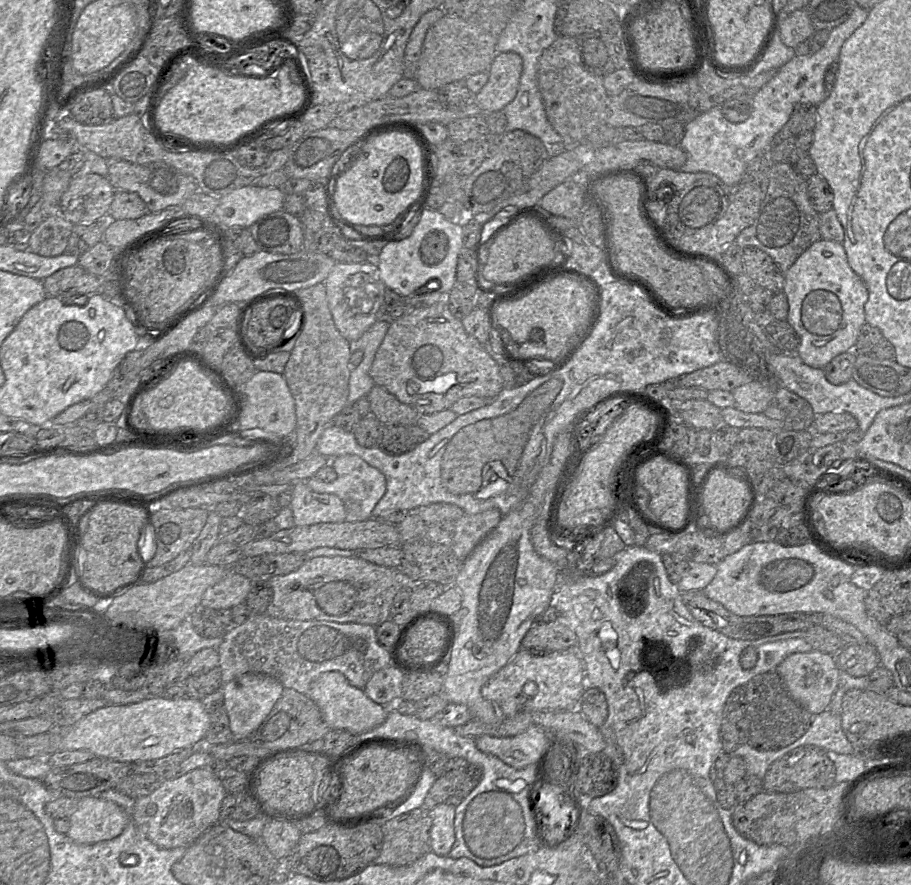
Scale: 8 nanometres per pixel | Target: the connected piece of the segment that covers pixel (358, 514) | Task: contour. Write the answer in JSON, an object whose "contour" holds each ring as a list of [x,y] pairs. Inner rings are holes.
{"contour":[[[342,455],[331,460],[337,477],[332,482],[323,482],[315,477],[307,480],[307,486],[318,493],[334,494],[341,499],[346,512],[346,522],[361,522],[372,517],[375,505],[386,492],[385,476],[356,455]]]}

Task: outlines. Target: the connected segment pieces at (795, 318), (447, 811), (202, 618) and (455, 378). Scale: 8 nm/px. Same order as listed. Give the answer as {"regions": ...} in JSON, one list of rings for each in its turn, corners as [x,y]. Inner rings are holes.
{"regions":[[[[821,238],[808,247],[784,273],[783,292],[789,305],[788,323],[799,337],[796,355],[807,365],[824,368],[837,355],[853,350],[862,326],[866,323],[865,304],[868,289],[850,267],[843,244]]],[[[441,803],[429,810],[429,816],[432,820],[430,849],[439,856],[446,856],[455,842],[455,807],[448,803]]],[[[199,604],[190,614],[197,633],[205,638],[223,638],[232,624],[231,608],[215,610]]],[[[445,299],[427,308],[410,309],[390,323],[369,375],[374,386],[383,387],[420,415],[449,409],[465,396],[494,399],[502,390],[496,361],[466,332],[462,319],[451,313]]]]}

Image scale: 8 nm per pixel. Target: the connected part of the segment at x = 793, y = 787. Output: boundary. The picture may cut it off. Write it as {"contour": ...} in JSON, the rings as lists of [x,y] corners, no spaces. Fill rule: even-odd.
{"contour":[[[813,745],[799,746],[774,761],[763,778],[763,790],[796,792],[835,785],[836,769],[827,752]]]}

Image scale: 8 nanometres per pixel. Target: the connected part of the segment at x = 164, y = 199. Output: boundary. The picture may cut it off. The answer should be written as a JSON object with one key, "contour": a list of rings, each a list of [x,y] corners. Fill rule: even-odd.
{"contour":[[[125,160],[108,161],[110,162],[108,179],[115,191],[137,193],[152,213],[158,213],[172,207],[180,207],[190,196],[199,191],[196,180],[192,176],[179,172],[165,162],[135,164]]]}

